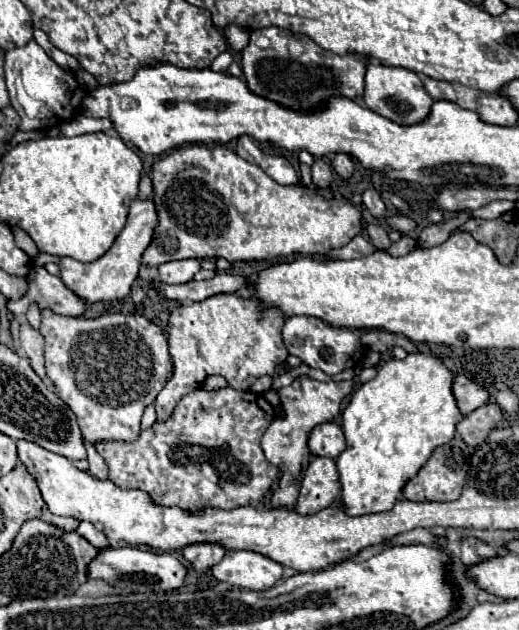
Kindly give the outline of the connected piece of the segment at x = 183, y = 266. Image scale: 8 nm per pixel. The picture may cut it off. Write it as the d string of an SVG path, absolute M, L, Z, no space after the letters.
M175 260L159 266L159 278L165 284L185 284L201 270L199 260Z

